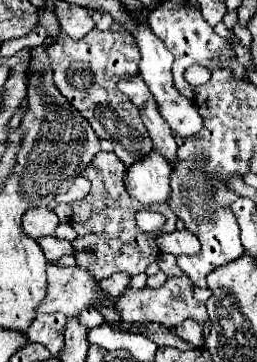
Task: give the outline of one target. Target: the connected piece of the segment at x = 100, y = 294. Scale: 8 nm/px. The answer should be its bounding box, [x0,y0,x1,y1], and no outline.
[37,264,107,316]

